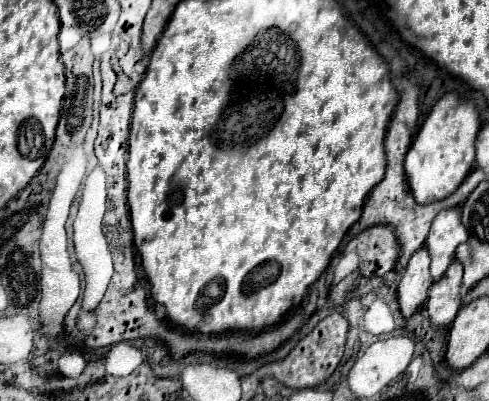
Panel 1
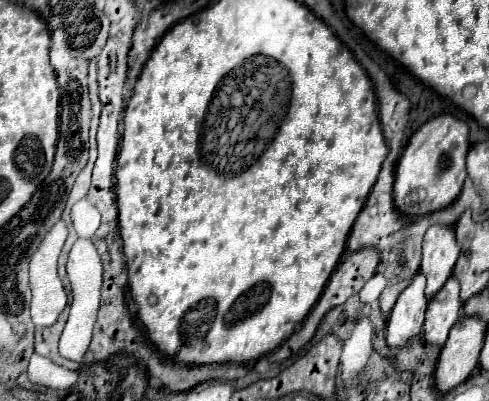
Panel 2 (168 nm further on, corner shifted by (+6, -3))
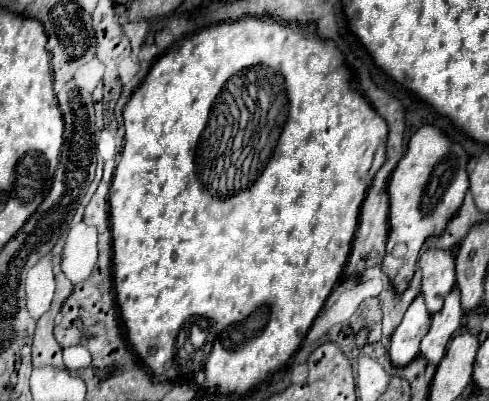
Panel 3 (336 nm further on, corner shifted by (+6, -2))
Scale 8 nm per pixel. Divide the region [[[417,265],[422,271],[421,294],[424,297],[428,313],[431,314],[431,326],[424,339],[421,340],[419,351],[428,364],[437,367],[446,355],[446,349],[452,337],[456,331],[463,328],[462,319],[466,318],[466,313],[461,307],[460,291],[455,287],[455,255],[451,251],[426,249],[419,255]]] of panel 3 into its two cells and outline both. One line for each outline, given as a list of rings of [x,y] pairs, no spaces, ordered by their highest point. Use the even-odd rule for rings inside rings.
[[[426,249],[419,255],[417,265],[422,271],[421,294],[425,306],[428,313],[436,314],[456,285],[454,252]]]
[[[455,287],[445,299],[444,307],[431,315],[431,326],[421,340],[420,355],[428,361],[428,364],[436,367],[440,364],[452,337],[456,331],[463,328],[462,319],[464,318],[466,313],[461,307],[460,291]]]

